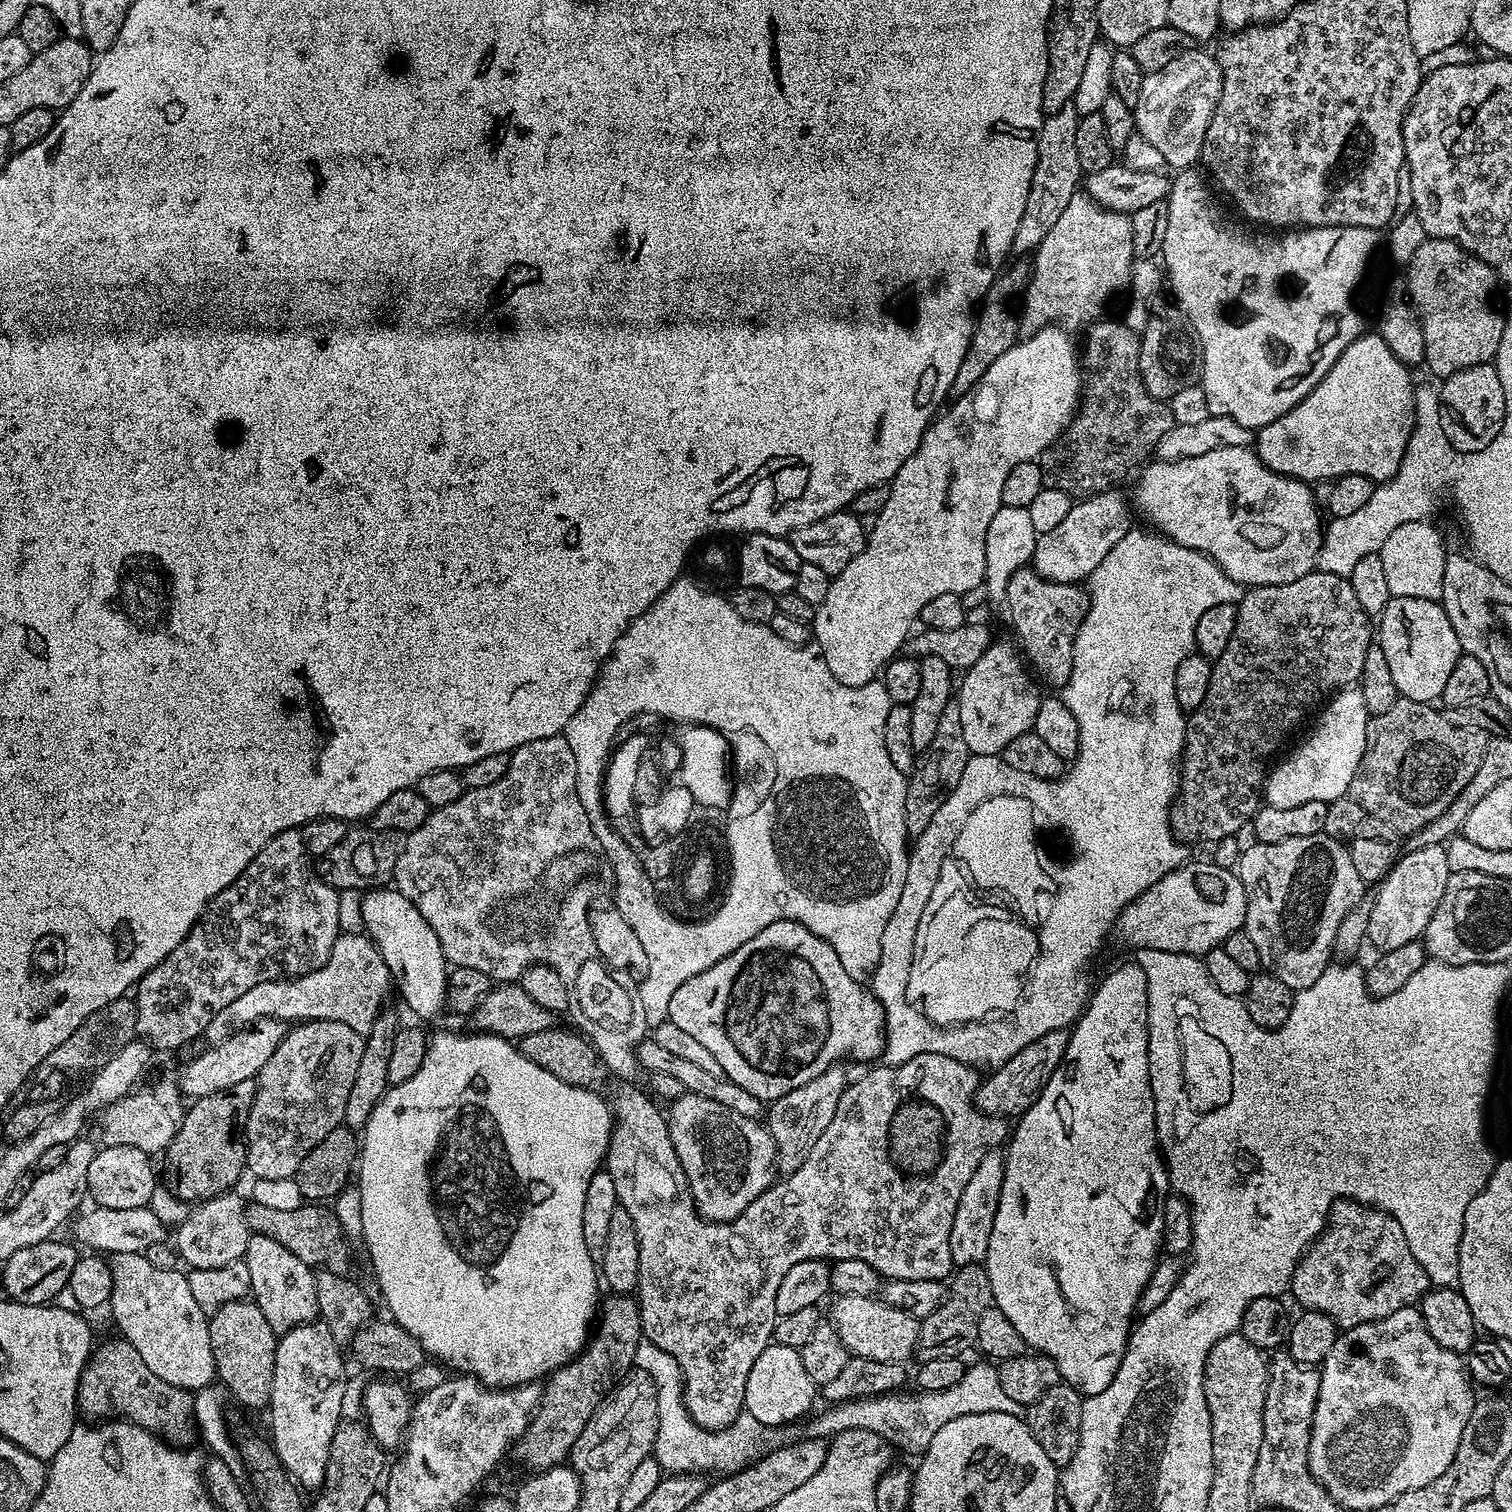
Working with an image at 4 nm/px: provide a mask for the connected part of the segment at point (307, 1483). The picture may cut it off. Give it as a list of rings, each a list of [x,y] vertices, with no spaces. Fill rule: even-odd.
[[[323,1322],[296,1326],[276,1341],[274,1386],[266,1409],[268,1424],[272,1427],[270,1443],[278,1462],[304,1490],[318,1490],[323,1486],[330,1442],[334,1442],[334,1430],[345,1415],[344,1391],[348,1388],[348,1372],[340,1352],[343,1352],[341,1345],[334,1342],[334,1334],[330,1334]]]

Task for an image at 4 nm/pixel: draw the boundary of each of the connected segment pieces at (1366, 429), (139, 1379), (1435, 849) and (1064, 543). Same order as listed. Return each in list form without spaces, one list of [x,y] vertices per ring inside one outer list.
[[[1378,334],[1357,336],[1336,359],[1334,366],[1330,366],[1322,382],[1318,382],[1318,386],[1302,398],[1302,402],[1255,433],[1254,451],[1257,458],[1270,470],[1305,482],[1331,482],[1348,474],[1362,474],[1373,482],[1390,479],[1398,472],[1398,466],[1402,466],[1406,442],[1410,442],[1416,421],[1416,388],[1412,384],[1412,376],[1409,368],[1394,358],[1390,346],[1386,346]]]
[[[123,1338],[112,1340],[95,1349],[91,1359],[81,1372],[77,1384],[76,1406],[79,1415],[96,1422],[108,1422],[113,1418],[137,1424],[148,1432],[154,1432],[161,1440],[173,1445],[184,1446],[194,1432],[194,1417],[198,1404],[187,1388],[170,1386],[153,1374],[150,1366],[142,1362],[142,1354]]]
[[[1443,843],[1405,851],[1387,876],[1379,881],[1376,896],[1371,897],[1367,943],[1373,944],[1377,953],[1382,953],[1420,940],[1426,926],[1430,926],[1430,918],[1434,918],[1434,910],[1438,910],[1438,902],[1442,902],[1442,894],[1446,894],[1446,882],[1451,875]]]
[[[1120,490],[1098,492],[1095,496],[1077,499],[1054,530],[1039,533],[1030,567],[1050,582],[1079,585],[1087,581],[1088,575],[1098,570],[1102,558],[1106,558],[1114,545],[1122,542],[1134,527],[1131,511],[1129,497],[1125,493],[1123,496]]]

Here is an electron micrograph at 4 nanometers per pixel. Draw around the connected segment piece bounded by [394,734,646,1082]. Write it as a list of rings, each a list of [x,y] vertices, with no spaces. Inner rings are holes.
[[[562,734],[550,738],[538,738],[534,742],[526,742],[510,755],[510,766],[498,782],[481,788],[470,788],[463,792],[454,802],[450,802],[441,808],[433,808],[427,818],[413,832],[407,833],[402,850],[402,858],[398,858],[396,875],[394,877],[395,891],[401,892],[430,922],[430,930],[438,934],[438,942],[442,946],[442,954],[449,965],[457,968],[469,968],[470,970],[482,970],[494,982],[516,982],[526,969],[535,964],[545,964],[553,968],[566,982],[566,994],[568,995],[567,1015],[577,1029],[587,1039],[592,1041],[592,1047],[596,1049],[600,1063],[608,1068],[614,1075],[620,1076],[621,1081],[628,1082],[632,1075],[638,1072],[636,1053],[637,1044],[646,1036],[644,1017],[636,1014],[634,1009],[634,996],[627,992],[621,981],[615,975],[610,974],[610,969],[604,963],[604,959],[598,954],[598,946],[594,942],[594,934],[590,930],[588,914],[593,905],[592,891],[600,884],[600,871],[605,871],[606,861],[602,842],[594,838],[594,830],[590,830],[590,818],[586,818],[586,810],[578,798],[578,782],[576,781],[576,767],[574,766],[574,753],[570,751],[570,742]]]

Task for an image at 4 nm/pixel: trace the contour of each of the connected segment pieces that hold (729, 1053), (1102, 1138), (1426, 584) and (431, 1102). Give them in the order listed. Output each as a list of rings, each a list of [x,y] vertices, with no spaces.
[[[793,920],[766,926],[710,970],[682,982],[670,998],[668,1020],[706,1046],[720,1072],[761,1102],[777,1100],[798,1086],[806,1086],[822,1070],[839,1065],[843,1056],[872,1060],[884,1050],[884,1011],[876,997],[861,981],[846,974],[838,954],[825,940]]]
[[[1138,962],[1120,964],[1094,991],[1083,1005],[1080,1021],[1071,1029],[1064,1061],[1050,1074],[1046,1086],[1035,1102],[1015,1121],[1006,1141],[1002,1194],[998,1198],[998,1214],[994,1214],[994,1230],[990,1230],[990,1246],[983,1267],[988,1269],[993,1305],[1010,1318],[1010,1322],[1022,1334],[1025,1345],[1041,1356],[1048,1356],[1060,1371],[1061,1381],[1081,1394],[1106,1390],[1122,1366],[1122,1358],[1128,1349],[1128,1337],[1134,1331],[1134,1319],[1140,1306],[1140,1295],[1150,1282],[1158,1257],[1162,1252],[1164,1217],[1161,1205],[1152,1189],[1152,1167],[1158,1164],[1156,1115],[1150,1086],[1150,1058],[1148,1057],[1148,983],[1146,970]]]
[[[1419,520],[1398,526],[1380,549],[1386,582],[1389,583],[1392,596],[1439,601],[1448,550],[1444,548],[1439,532],[1431,524],[1429,521]]]
[[[440,1032],[431,1037],[428,1052],[424,1056],[422,1066],[418,1066],[418,1074],[414,1078],[406,1078],[406,1082],[394,1084],[385,1092],[384,1097],[374,1106],[374,1114],[370,1114],[368,1124],[362,1129],[362,1143],[358,1148],[358,1185],[361,1190],[362,1200],[362,1244],[368,1247],[368,1256],[372,1259],[372,1268],[376,1271],[376,1280],[380,1283],[380,1292],[388,1303],[387,1315],[397,1324],[409,1332],[417,1342],[424,1347],[425,1353],[433,1361],[447,1366],[449,1369],[457,1368],[460,1374],[475,1376],[481,1383],[491,1389],[512,1389],[519,1384],[530,1384],[547,1378],[568,1364],[576,1356],[580,1355],[584,1345],[590,1339],[590,1329],[594,1324],[594,1317],[598,1312],[598,1296],[596,1300],[596,1284],[598,1288],[598,1264],[590,1258],[590,1250],[586,1250],[586,1238],[582,1238],[582,1206],[586,1202],[586,1186],[590,1184],[590,1178],[594,1178],[596,1172],[601,1171],[608,1154],[608,1143],[612,1137],[612,1110],[607,1099],[604,1100],[592,1088],[579,1088],[562,1082],[562,1078],[554,1078],[550,1070],[542,1070],[542,1066],[534,1066],[530,1058],[526,1058],[520,1052],[519,1047],[513,1041],[503,1040],[501,1036],[487,1034],[471,1034],[472,1036],[459,1036],[456,1032]]]

